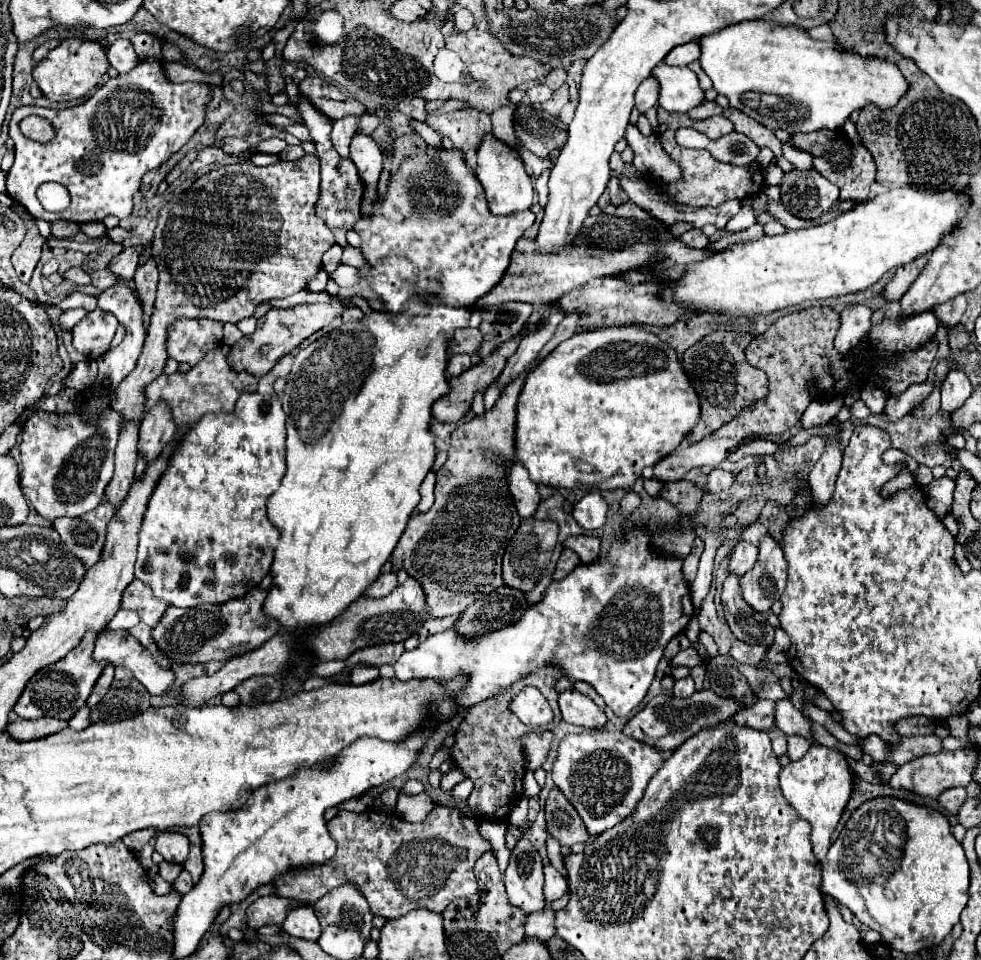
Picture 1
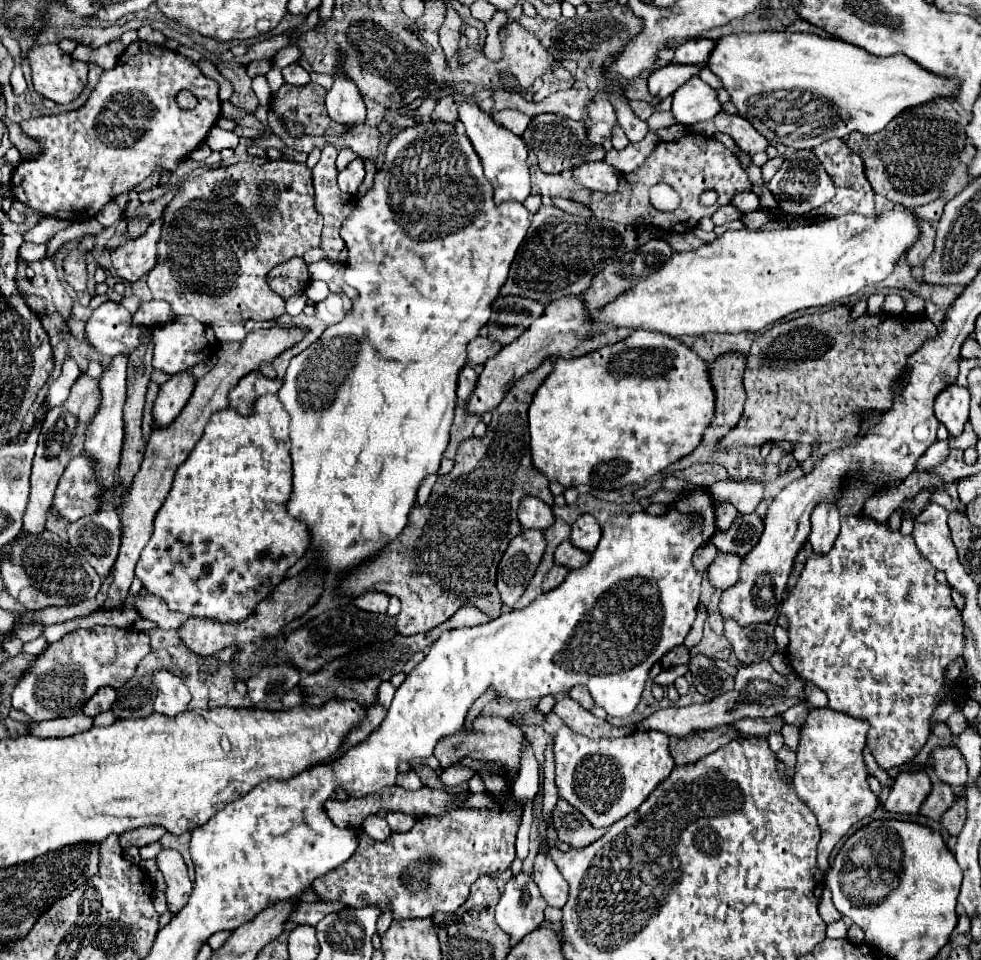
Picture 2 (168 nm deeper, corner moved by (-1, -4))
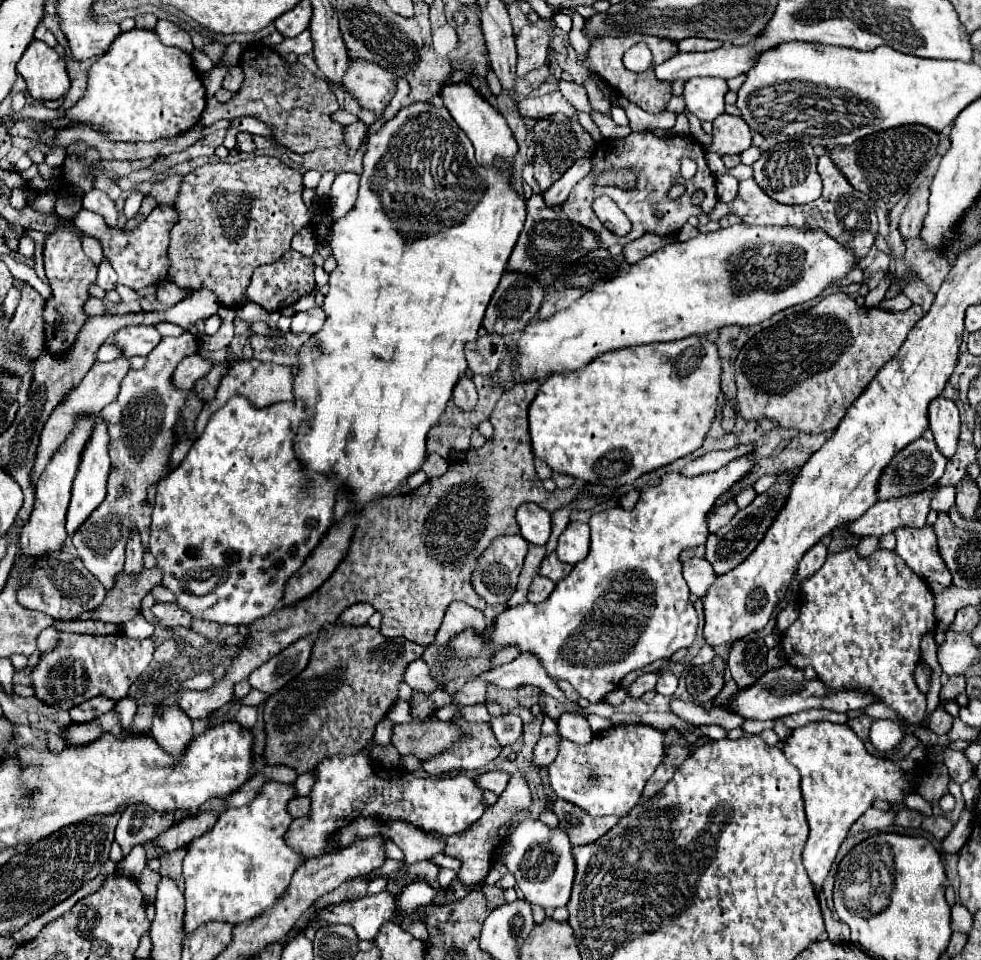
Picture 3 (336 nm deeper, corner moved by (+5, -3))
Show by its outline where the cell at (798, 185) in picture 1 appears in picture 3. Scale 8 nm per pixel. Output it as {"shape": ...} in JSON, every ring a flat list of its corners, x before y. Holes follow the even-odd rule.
{"shape":[[778,144,754,162,754,180,758,186,780,204,810,204,822,194,822,180,816,172,816,156,810,144]]}

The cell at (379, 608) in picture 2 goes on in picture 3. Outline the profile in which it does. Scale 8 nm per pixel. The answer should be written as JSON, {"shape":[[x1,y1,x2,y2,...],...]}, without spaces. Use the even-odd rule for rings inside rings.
{"shape":[[354,604,350,608,346,608,346,612,342,612,340,620,352,626,362,626,368,622,368,618,374,614,372,604]]}

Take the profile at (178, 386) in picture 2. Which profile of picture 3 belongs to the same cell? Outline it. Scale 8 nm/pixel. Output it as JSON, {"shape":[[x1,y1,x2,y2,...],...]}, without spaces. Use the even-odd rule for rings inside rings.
{"shape":[[192,354,188,358,184,358,178,368,172,374,172,384,178,390,188,390,194,386,196,380,204,378,208,374,208,370,212,368,210,360,202,360,198,354]]}

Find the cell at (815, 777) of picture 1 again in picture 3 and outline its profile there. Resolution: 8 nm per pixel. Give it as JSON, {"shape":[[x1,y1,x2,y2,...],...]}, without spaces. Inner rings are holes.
{"shape":[[810,722,792,730,784,744,784,754,790,764,800,770,802,776,802,798,806,800,806,818,810,826,810,836,802,852,804,868,816,890,820,892,840,842,846,838,854,820,858,820,870,804,880,798,890,804,902,804,906,792,910,792,910,782,904,776,914,770,916,764,924,764,924,746,910,752,910,756,898,764,870,754,862,740,854,734,848,724,834,722],[806,860,810,862,806,864]]}

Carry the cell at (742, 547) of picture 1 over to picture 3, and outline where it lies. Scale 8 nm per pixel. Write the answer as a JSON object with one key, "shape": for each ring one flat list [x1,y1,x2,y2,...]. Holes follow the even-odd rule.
{"shape":[[690,558,688,562,684,562,682,574,690,586,690,592,698,598,702,598,708,592,710,584,714,584,716,580,714,570,710,568,710,562,706,558]]}

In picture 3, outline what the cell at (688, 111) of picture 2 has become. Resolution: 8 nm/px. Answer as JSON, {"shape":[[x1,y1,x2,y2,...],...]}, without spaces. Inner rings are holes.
{"shape":[[690,78,684,84,684,104,702,122,712,122,724,114,724,94,728,86,722,78]]}

